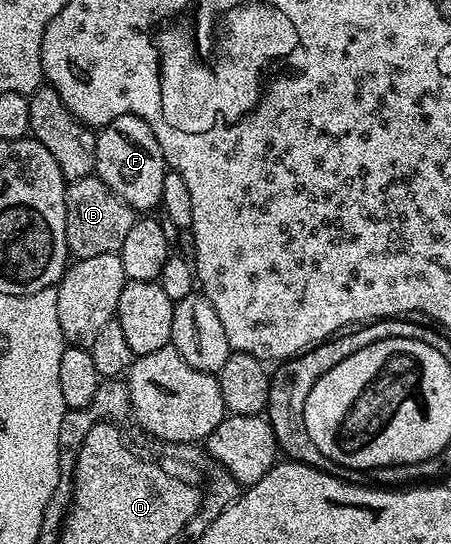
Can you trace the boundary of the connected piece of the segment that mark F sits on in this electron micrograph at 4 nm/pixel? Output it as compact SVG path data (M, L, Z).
M123 114L104 125L97 132L95 162L95 175L114 195L138 213L148 213L145 212L148 208L156 209L160 205L167 165L159 146L159 138L155 138L155 130L151 130L143 118L135 114Z

